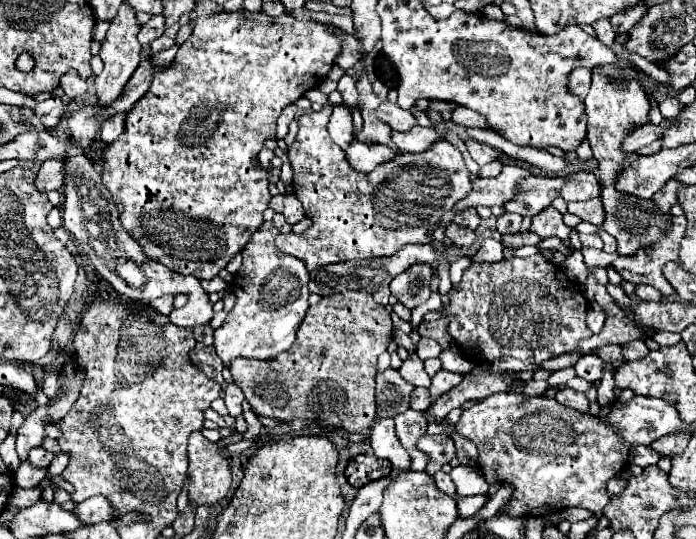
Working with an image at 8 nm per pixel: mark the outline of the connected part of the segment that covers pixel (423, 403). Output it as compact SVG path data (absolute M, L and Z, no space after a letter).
M414 388L410 408L412 408L412 410L422 410L422 412L424 412L430 404L432 404L432 398L430 398L428 388Z

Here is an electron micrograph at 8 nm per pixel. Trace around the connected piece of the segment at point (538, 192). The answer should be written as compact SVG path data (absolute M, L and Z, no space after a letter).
M528 176L522 178L516 186L516 194L512 200L504 202L502 208L506 212L516 212L520 216L536 216L544 208L552 204L552 200L558 196L560 188L568 182L568 176L564 178L540 178L540 176Z

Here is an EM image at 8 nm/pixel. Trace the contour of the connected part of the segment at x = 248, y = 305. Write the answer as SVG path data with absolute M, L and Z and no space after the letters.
M264 222L254 238L242 250L242 266L236 272L234 294L236 304L228 312L224 324L214 330L214 350L224 364L234 358L274 358L294 344L296 330L308 310L308 270L302 260L280 252L274 246L278 228Z

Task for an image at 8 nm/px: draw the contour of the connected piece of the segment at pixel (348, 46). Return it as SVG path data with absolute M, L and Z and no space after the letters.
M336 28L334 33L342 38L342 40L340 40L342 46L340 46L340 54L336 56L336 64L338 64L340 68L344 68L344 70L350 70L350 68L360 60L360 56L362 56L362 54L360 54L362 42L356 40L352 34L340 30L340 28Z

